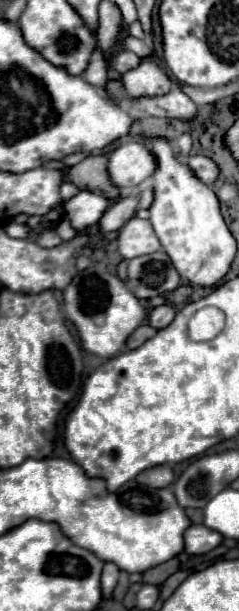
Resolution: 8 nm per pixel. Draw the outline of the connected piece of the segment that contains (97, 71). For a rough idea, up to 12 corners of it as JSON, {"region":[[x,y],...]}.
{"region":[[96,45],[82,77],[92,85],[106,83],[104,53]]}

